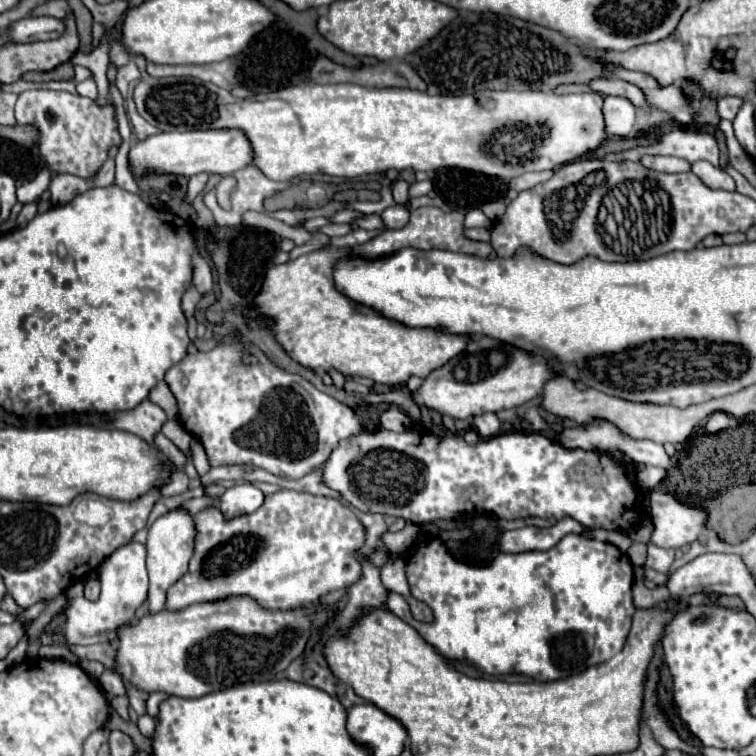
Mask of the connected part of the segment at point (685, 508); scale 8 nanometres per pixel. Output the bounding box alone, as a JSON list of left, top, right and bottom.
[650,493,708,549]

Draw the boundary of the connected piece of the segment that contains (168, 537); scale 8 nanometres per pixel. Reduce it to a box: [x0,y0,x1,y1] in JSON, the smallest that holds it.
[146,509,194,613]

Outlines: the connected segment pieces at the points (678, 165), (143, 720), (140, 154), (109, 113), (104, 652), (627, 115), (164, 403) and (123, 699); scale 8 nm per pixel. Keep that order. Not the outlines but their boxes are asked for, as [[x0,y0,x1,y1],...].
[[642,157,692,173],[137,714,155,738],[130,129,252,177],[16,91,122,179],[72,643,118,668],[604,97,636,135],[148,381,178,421],[110,695,128,721]]

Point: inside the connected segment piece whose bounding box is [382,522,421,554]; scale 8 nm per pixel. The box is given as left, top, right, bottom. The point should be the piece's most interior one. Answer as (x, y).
(397, 542)

